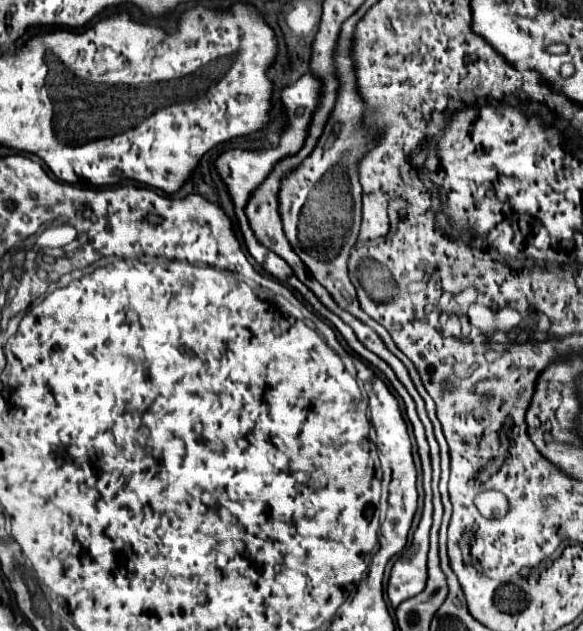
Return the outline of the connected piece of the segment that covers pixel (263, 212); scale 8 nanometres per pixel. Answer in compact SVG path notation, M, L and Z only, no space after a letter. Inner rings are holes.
M272 170L272 172L266 176L266 180L264 180L264 182L262 182L262 184L250 194L250 198L248 198L246 206L244 206L244 212L246 212L246 218L248 218L250 230L254 232L256 240L258 240L262 246L266 246L268 250L276 252L280 258L284 258L284 260L290 264L290 268L294 270L294 276L300 278L300 282L306 284L306 286L316 294L316 298L318 298L328 310L332 310L336 316L340 316L342 322L346 322L346 324L352 328L352 314L344 314L344 310L340 310L340 306L336 306L336 302L332 302L332 298L328 298L326 290L324 290L324 288L322 288L322 286L320 286L320 284L308 274L308 270L304 270L304 264L300 262L300 258L296 256L296 252L290 248L288 240L284 238L284 230L282 230L282 226L280 226L280 216L276 214L276 190L280 188L280 180L274 180L274 174L282 174L282 172Z

